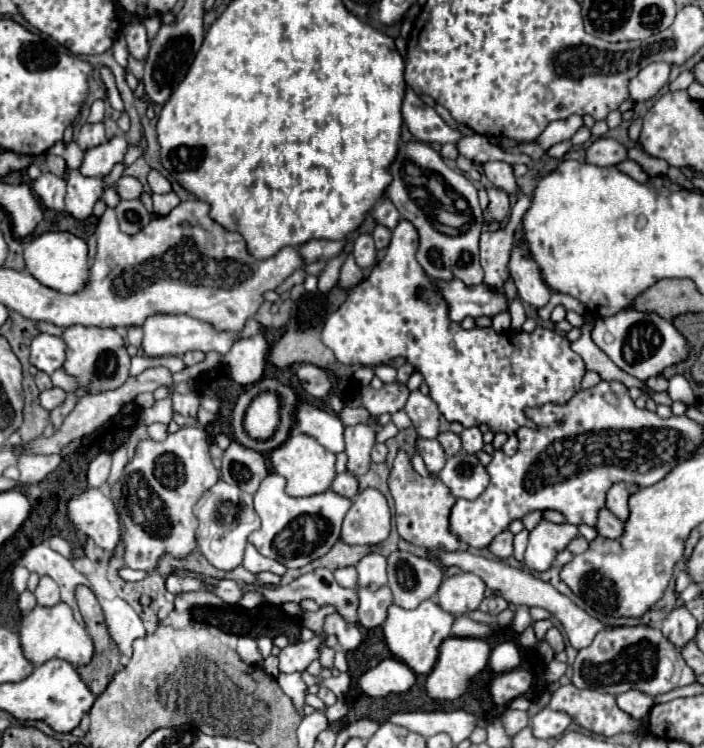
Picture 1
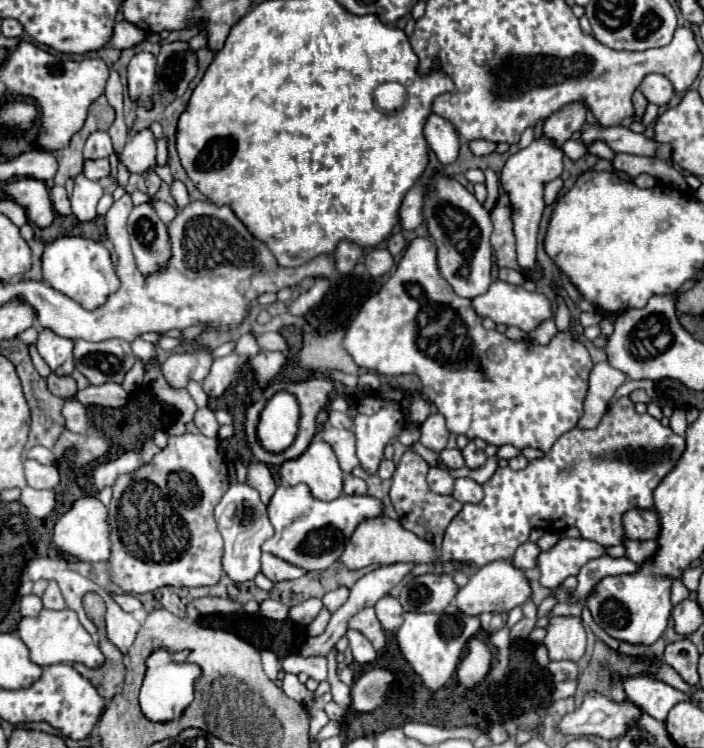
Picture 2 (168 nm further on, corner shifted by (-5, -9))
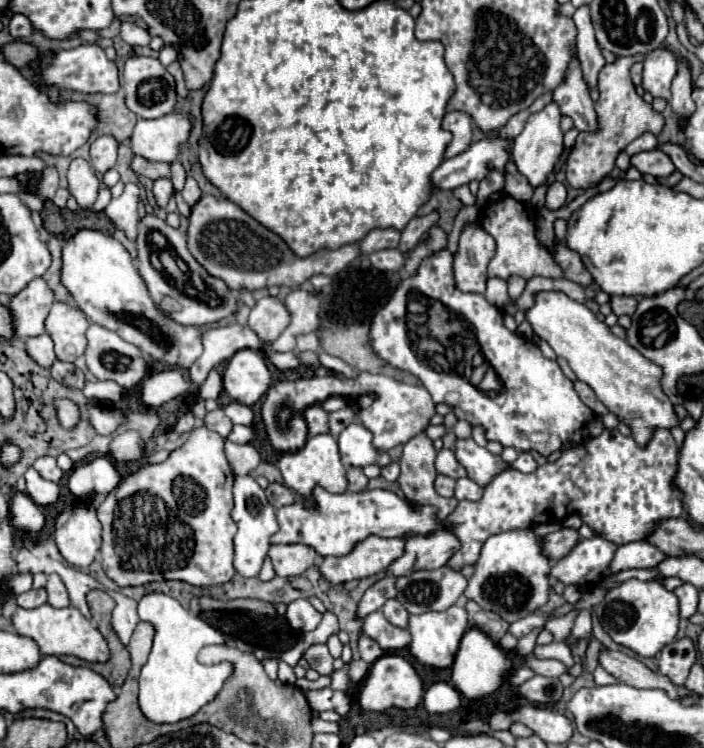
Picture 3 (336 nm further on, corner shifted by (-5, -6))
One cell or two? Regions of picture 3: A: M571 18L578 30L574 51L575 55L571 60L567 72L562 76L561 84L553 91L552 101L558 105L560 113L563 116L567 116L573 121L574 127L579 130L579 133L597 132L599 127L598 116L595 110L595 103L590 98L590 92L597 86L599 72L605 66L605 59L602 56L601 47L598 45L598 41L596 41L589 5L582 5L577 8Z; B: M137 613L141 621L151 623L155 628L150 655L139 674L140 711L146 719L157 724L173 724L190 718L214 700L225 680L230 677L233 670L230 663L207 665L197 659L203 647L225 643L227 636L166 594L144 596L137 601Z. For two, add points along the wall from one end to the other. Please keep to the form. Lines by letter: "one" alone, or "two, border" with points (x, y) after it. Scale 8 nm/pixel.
A: two, border (576, 55), (580, 64), (582, 78), (590, 90)
B: one

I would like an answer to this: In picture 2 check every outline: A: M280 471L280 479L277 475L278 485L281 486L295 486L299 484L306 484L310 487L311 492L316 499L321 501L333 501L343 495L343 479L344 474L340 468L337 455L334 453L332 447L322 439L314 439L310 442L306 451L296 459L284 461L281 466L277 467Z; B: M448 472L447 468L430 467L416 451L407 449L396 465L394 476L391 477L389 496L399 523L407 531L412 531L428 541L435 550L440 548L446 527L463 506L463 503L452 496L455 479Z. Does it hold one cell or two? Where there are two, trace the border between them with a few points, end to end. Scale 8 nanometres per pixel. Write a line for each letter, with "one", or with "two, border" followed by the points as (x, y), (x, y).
A: one
B: two, border (431, 467), (426, 473), (428, 485), (439, 494), (449, 494), (451, 496)

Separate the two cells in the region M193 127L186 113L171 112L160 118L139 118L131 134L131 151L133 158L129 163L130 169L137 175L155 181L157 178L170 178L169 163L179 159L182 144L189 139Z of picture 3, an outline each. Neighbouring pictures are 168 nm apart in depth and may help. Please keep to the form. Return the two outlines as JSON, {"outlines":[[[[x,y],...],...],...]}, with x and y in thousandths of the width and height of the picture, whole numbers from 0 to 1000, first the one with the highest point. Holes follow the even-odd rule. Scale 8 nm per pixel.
{"outlines":[[[[243,150],[227,158],[197,158],[186,179],[186,202],[189,209],[200,209],[217,218],[244,218],[254,213],[259,193],[268,186],[274,170],[270,156],[264,151]]],[[[190,209],[183,218],[185,226],[195,234],[220,242],[223,238],[241,238],[240,218],[217,218],[200,209]]]]}

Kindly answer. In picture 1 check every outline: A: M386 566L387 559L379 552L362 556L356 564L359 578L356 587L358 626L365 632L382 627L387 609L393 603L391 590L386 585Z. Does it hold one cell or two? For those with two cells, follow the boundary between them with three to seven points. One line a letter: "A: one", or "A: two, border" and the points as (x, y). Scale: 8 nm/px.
A: two, border (386, 585), (381, 585), (375, 589), (364, 586), (358, 587)

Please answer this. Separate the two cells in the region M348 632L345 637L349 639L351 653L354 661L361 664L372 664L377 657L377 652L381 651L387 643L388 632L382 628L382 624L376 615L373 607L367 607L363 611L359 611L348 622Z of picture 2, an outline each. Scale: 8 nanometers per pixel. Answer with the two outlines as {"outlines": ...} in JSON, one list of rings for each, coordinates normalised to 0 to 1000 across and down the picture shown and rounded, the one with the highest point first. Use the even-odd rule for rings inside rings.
{"outlines":[[[[521,811],[518,816],[510,817],[497,828],[494,838],[511,844],[514,849],[524,854],[536,872],[541,870],[550,860],[551,845],[543,840],[530,811]]],[[[494,840],[494,845],[490,852],[496,854],[499,873],[503,878],[503,884],[513,888],[528,888],[536,878],[536,870],[511,844]]]]}

